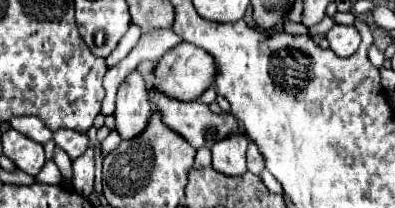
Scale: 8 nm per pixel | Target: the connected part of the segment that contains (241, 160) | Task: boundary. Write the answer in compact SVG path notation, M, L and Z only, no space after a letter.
M243 130L235 136L227 136L225 140L219 140L213 150L213 168L227 174L227 176L239 176L247 172L245 166L245 150L247 150L247 136Z

